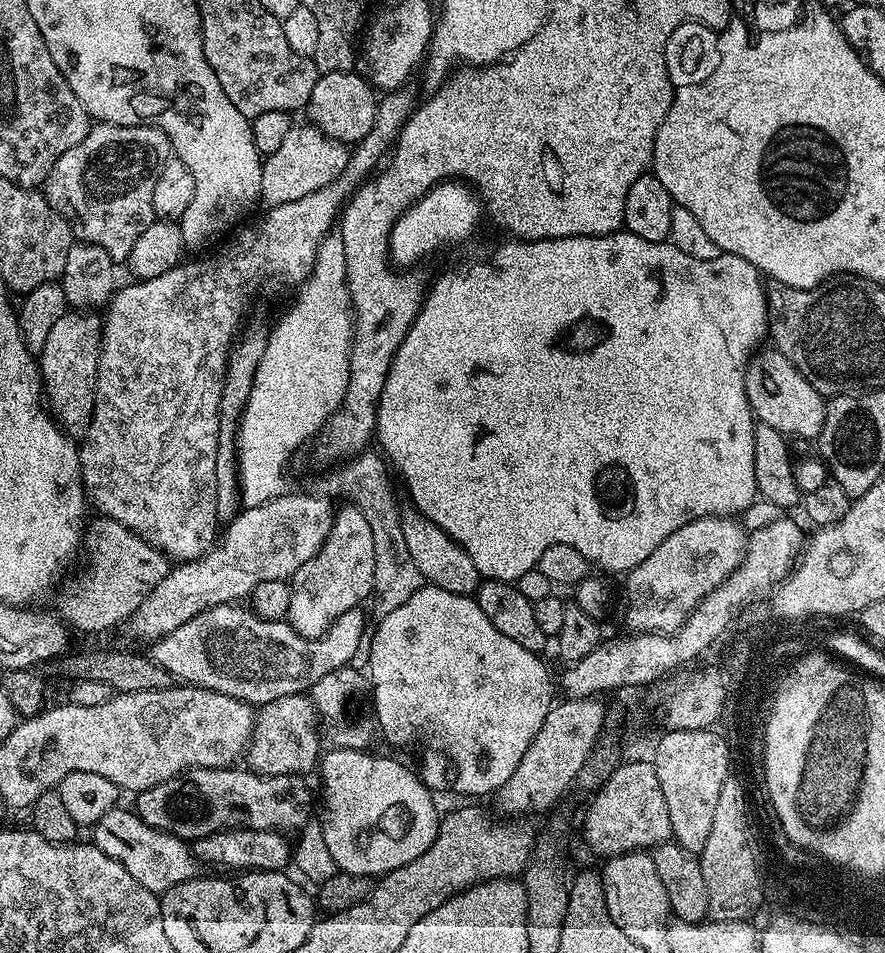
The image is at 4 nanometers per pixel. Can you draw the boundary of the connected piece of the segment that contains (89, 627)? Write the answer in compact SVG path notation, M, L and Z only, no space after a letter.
M96 518L93 524L91 521L87 525L82 544L86 556L88 552L88 565L77 578L76 585L61 598L59 613L80 632L104 632L115 624L123 625L170 570L170 561L163 552L147 544L135 532L129 532L126 526L107 518Z

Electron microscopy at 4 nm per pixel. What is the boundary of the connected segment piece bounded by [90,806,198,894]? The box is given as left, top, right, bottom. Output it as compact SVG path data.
M123 806L111 808L98 822L91 825L91 843L95 844L102 854L114 858L114 862L121 864L146 890L163 894L169 892L174 886L178 886L187 880L197 879L198 861L192 855L192 849L185 841L173 836L170 832L154 830L146 826L136 815L135 811L128 812Z

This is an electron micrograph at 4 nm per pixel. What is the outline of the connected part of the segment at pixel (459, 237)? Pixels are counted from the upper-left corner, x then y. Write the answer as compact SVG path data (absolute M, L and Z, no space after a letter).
M464 182L435 184L427 194L406 209L394 222L388 236L388 254L396 266L416 266L423 256L439 250L443 244L460 244L472 236L482 220L482 201Z

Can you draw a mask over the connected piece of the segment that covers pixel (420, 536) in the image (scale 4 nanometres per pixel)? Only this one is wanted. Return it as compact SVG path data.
M411 503L401 505L400 516L408 553L424 580L431 587L447 590L459 596L473 595L480 587L482 577L465 548L451 539L433 520L427 519L417 511L415 505Z

